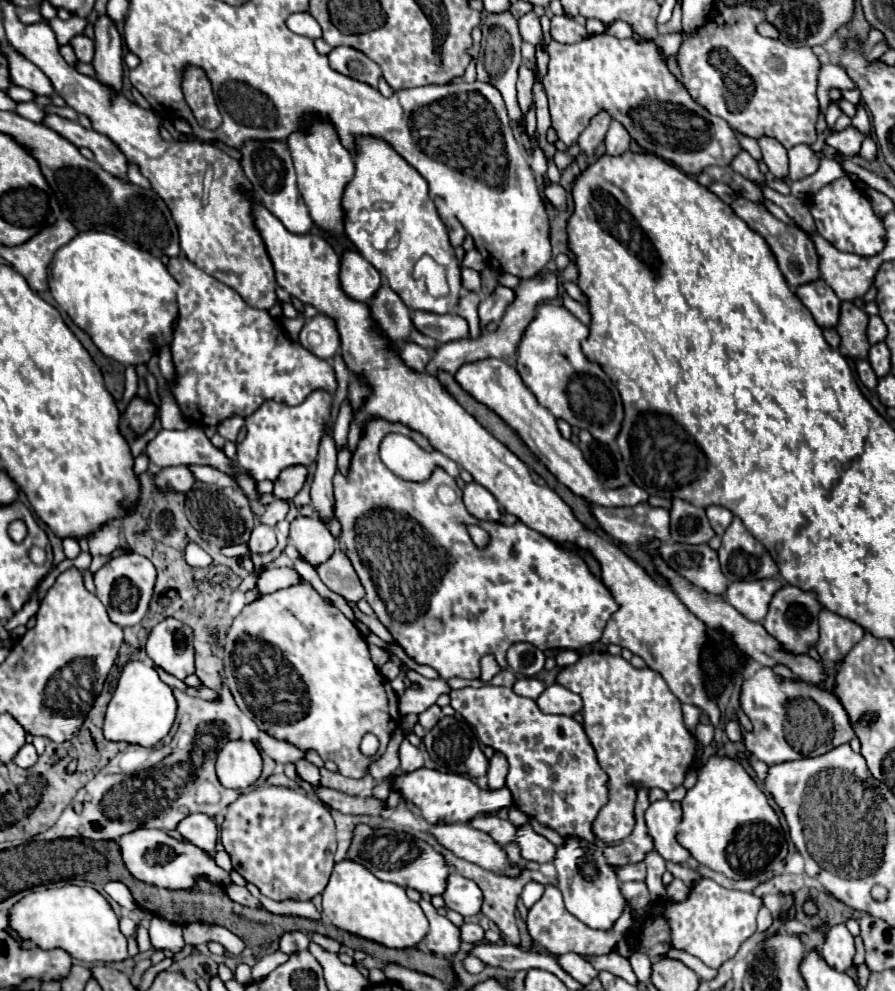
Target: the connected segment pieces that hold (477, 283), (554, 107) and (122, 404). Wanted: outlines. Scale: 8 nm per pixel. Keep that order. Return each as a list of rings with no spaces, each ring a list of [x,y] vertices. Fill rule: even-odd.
[[[462,268],[462,284],[466,290],[474,290],[478,292],[481,287],[480,274],[476,270],[470,268]]]
[[[592,34],[574,44],[560,44],[552,40],[548,46],[548,56],[548,74],[544,76],[542,84],[550,102],[552,126],[564,144],[574,144],[582,130],[590,124],[590,118],[604,110],[612,116],[612,120],[620,122],[628,130],[630,138],[640,144],[644,152],[656,154],[658,158],[672,162],[688,176],[698,176],[708,166],[730,166],[734,156],[742,150],[728,122],[712,116],[706,108],[692,100],[688,90],[668,70],[666,58],[662,56],[654,40],[618,40],[610,34]]]
[[[127,366],[125,370],[125,389],[121,401],[116,401],[120,412],[123,412],[130,400],[136,396],[138,390],[138,376],[135,366]]]

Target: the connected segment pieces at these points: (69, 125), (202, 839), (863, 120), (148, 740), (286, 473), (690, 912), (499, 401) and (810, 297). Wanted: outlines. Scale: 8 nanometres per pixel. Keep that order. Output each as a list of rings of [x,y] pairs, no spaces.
[[[48,114],[44,124],[50,126],[52,130],[60,132],[66,140],[72,140],[72,144],[76,144],[78,148],[82,148],[82,146],[90,148],[96,156],[96,162],[104,170],[112,172],[114,176],[126,178],[126,156],[120,152],[120,148],[108,136],[104,136],[96,130],[86,130],[78,122],[70,122],[70,120],[54,116],[54,114]]]
[[[190,814],[186,816],[176,830],[182,834],[184,840],[188,840],[190,844],[198,846],[204,852],[212,852],[218,840],[218,828],[214,824],[214,820],[206,814]]]
[[[856,106],[856,108],[858,108],[858,112],[856,112],[856,116],[852,118],[850,126],[856,128],[860,134],[870,136],[870,118],[868,118],[868,114],[866,114],[866,108],[864,108],[864,106]]]
[[[128,662],[122,670],[114,696],[104,718],[104,736],[112,742],[128,742],[152,748],[172,728],[176,716],[176,698],[172,690],[160,680],[158,672],[142,662]]]
[[[298,464],[298,466],[288,466],[280,472],[278,480],[274,482],[274,496],[282,500],[292,500],[300,488],[304,486],[308,476],[308,468]]]
[[[702,878],[684,902],[658,902],[652,912],[668,920],[672,928],[672,948],[700,958],[710,968],[720,968],[720,964],[730,960],[740,944],[756,932],[756,914],[760,906],[762,900],[750,892],[730,890],[712,878]]]
[[[484,358],[478,362],[466,362],[456,370],[454,380],[462,386],[464,392],[468,392],[480,404],[488,406],[510,428],[514,428],[518,432],[518,436],[526,442],[526,446],[532,450],[532,454],[558,478],[558,482],[562,482],[566,488],[570,488],[576,496],[584,498],[590,504],[598,504],[598,506],[606,506],[606,508],[636,506],[636,504],[648,500],[648,494],[642,488],[638,488],[636,484],[628,484],[628,486],[622,486],[616,490],[604,488],[602,482],[598,480],[598,474],[594,472],[594,468],[584,460],[582,450],[576,444],[572,444],[570,440],[562,438],[562,434],[556,428],[556,418],[544,406],[538,404],[536,396],[532,396],[532,392],[528,392],[528,388],[524,388],[520,374],[512,366],[508,366],[504,360]]]
[[[822,278],[796,288],[796,296],[812,312],[820,328],[834,328],[838,324],[840,300]]]

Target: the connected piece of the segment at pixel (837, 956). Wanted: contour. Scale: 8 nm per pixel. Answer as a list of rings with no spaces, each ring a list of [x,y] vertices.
[[[844,924],[832,926],[826,934],[824,946],[820,950],[820,956],[826,960],[826,964],[838,972],[846,972],[852,968],[852,958],[854,958],[854,938],[848,932]]]

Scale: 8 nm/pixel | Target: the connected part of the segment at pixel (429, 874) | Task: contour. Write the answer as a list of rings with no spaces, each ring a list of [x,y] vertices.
[[[356,824],[350,832],[350,840],[352,842],[346,858],[362,864],[376,878],[398,884],[402,888],[414,888],[420,894],[434,896],[444,892],[444,876],[448,876],[450,868],[446,866],[444,856],[438,854],[428,842],[418,840],[406,832],[396,832],[390,828],[370,828],[366,824]]]

